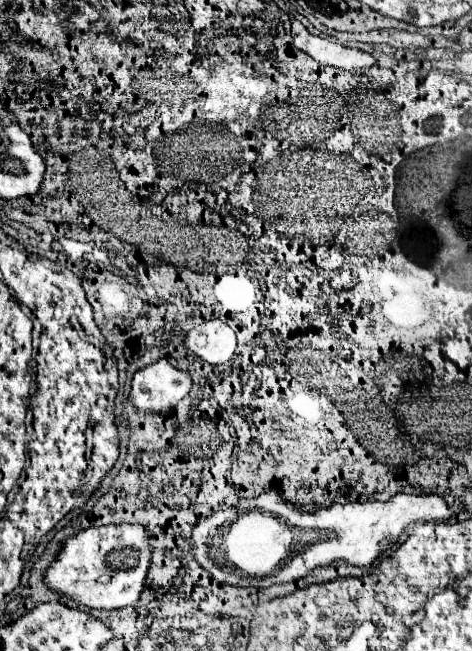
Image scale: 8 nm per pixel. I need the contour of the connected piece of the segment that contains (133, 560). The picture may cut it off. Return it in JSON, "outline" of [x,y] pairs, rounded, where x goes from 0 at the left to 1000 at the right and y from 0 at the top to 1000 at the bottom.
{"outline":[[[297,806],[186,810],[140,828],[93,880],[93,899],[148,923],[186,935],[254,935],[288,929],[318,871],[318,837]]]}

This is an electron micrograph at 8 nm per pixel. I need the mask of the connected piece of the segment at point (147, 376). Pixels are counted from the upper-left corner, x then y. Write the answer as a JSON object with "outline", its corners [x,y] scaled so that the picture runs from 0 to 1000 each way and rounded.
{"outline":[[[343,548],[339,555],[311,561],[284,573],[280,598],[271,607],[271,616],[305,634],[347,634],[352,628],[364,628],[381,613],[390,613],[403,601],[403,578],[383,576],[379,568],[360,558],[360,548]]]}

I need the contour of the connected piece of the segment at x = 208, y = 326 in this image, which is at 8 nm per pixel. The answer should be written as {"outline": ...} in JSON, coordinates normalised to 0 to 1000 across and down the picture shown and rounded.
{"outline":[[[449,490],[411,502],[390,518],[390,533],[445,558],[479,558],[500,536],[500,512],[475,493]]]}

